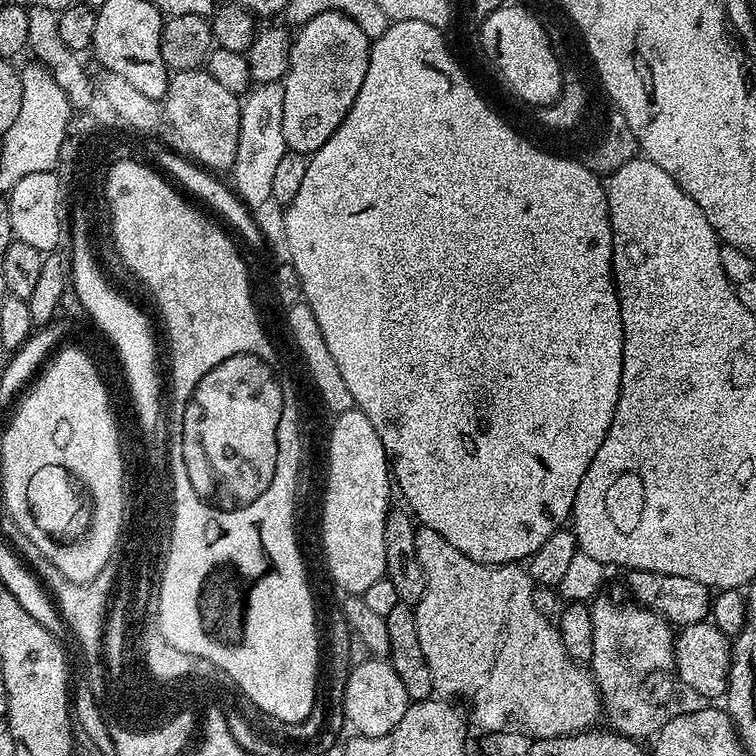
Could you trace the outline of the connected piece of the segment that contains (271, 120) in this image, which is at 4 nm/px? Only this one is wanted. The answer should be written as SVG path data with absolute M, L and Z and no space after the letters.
M282 82L262 83L255 85L243 99L240 108L240 126L238 153L235 154L235 164L230 170L230 176L233 176L233 189L240 196L241 200L251 209L264 205L271 201L272 177L275 167L280 158L287 152L285 138L282 135L282 105L285 101L285 88Z

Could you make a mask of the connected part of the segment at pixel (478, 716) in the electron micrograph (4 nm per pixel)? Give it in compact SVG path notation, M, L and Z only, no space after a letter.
M420 526L416 529L414 546L418 546L418 558L422 562L422 570L426 574L426 590L422 598L414 605L416 609L416 621L418 622L418 642L422 646L422 654L426 654L426 666L430 666L430 678L432 679L433 693L439 694L444 698L453 698L452 696L465 696L468 704L472 707L471 723L484 728L485 733L503 732L508 729L523 730L533 738L545 740L555 736L573 736L575 732L587 732L593 727L596 719L602 716L602 701L600 692L596 688L596 680L591 671L585 665L577 664L566 654L566 646L562 646L560 629L549 617L544 616L534 606L532 590L534 581L527 571L519 563L514 564L483 564L474 562L462 554L462 550L457 550L455 546L450 546L438 530Z

